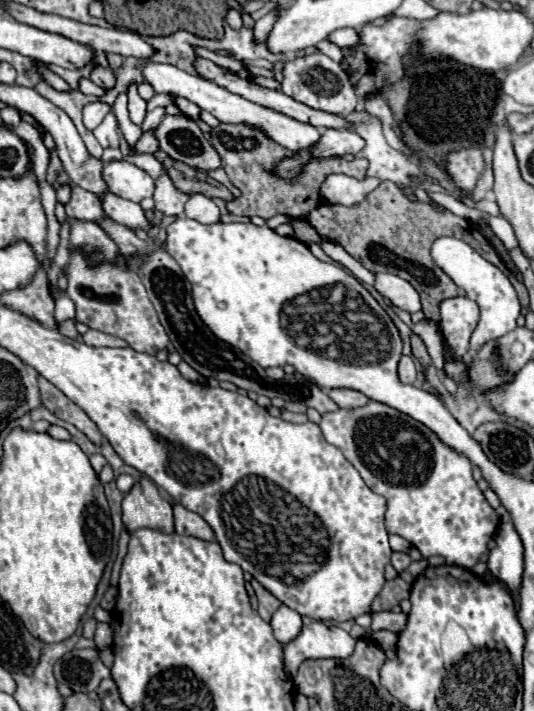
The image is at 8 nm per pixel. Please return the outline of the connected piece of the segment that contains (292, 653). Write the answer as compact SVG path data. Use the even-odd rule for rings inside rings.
M312 622L302 628L300 636L284 646L284 664L290 676L296 676L300 662L308 658L348 658L356 640L338 626Z

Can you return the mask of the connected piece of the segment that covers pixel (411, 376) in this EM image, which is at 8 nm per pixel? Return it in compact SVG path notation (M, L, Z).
M402 356L400 358L400 364L398 364L398 376L400 376L400 382L404 384L414 384L416 382L416 364L414 364L414 358L412 356Z

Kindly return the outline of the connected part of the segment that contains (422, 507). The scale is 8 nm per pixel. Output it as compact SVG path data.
M370 400L366 406L362 406L362 408L350 408L350 410L342 410L342 408L340 408L340 410L336 410L336 412L324 414L324 416L322 416L322 422L320 422L320 430L322 430L324 438L326 438L326 442L330 442L332 446L336 446L336 448L342 450L342 454L348 458L348 462L360 472L360 476L362 476L362 480L366 482L366 486L368 486L372 492L376 492L376 494L380 494L380 496L386 498L386 502L388 502L388 510L386 510L386 530L388 530L388 534L398 534L398 536L402 536L402 538L408 540L414 548L418 548L424 558L430 558L430 556L438 554L438 556L446 558L448 564L458 564L458 566L464 566L464 568L474 568L474 566L480 562L480 556L488 550L488 542L492 540L492 536L494 536L494 532L496 532L496 528L498 528L498 514L496 514L494 508L486 502L484 494L480 492L478 484L474 482L474 478L472 478L472 464L470 464L468 458L464 458L464 456L456 454L452 448L444 446L444 444L436 438L436 434L434 434L432 430L428 430L424 424L416 422L414 418L410 418L410 416L406 416L406 414L402 414L402 412L386 406L386 404L372 402L372 400Z

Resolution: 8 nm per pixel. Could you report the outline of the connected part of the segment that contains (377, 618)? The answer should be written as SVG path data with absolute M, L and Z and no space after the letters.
M374 612L370 628L372 628L372 632L376 632L376 630L394 630L394 628L400 628L400 618L394 612Z

